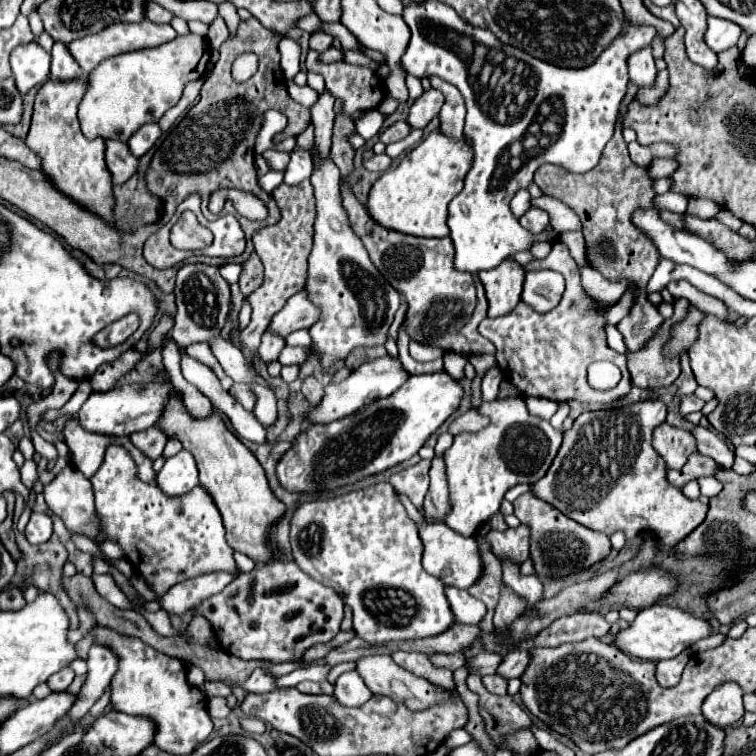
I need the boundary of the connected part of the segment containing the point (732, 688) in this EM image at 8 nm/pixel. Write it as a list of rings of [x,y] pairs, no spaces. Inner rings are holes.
[[[728,681],[718,685],[702,703],[702,715],[708,717],[714,725],[726,729],[728,725],[736,723],[744,715],[742,705],[742,689],[738,683]]]

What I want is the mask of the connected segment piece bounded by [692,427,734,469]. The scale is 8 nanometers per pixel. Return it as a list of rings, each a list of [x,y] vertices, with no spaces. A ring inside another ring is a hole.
[[[696,427],[692,433],[694,433],[696,443],[698,443],[698,453],[712,457],[722,469],[732,469],[734,451],[726,445],[724,439],[720,439],[720,435],[716,435],[704,427]]]

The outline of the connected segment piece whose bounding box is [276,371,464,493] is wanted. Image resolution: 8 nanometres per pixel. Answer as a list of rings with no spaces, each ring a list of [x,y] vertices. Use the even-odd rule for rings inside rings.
[[[446,371],[412,375],[406,385],[384,399],[376,399],[364,409],[328,425],[312,425],[292,445],[278,463],[278,479],[288,491],[308,493],[338,489],[380,471],[386,471],[412,455],[428,437],[460,407],[462,387]]]

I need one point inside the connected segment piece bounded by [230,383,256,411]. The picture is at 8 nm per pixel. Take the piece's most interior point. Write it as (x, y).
(243, 393)

